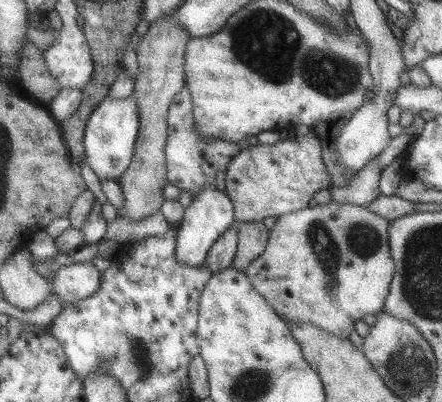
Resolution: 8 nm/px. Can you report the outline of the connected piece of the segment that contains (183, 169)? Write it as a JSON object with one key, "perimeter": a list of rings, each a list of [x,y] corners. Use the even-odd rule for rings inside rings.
{"perimeter":[[[184,86],[169,106],[167,124],[166,165],[168,182],[197,196],[206,186],[226,192],[226,172],[230,162],[242,150],[239,144],[220,139],[207,139],[195,131],[193,102]]]}

